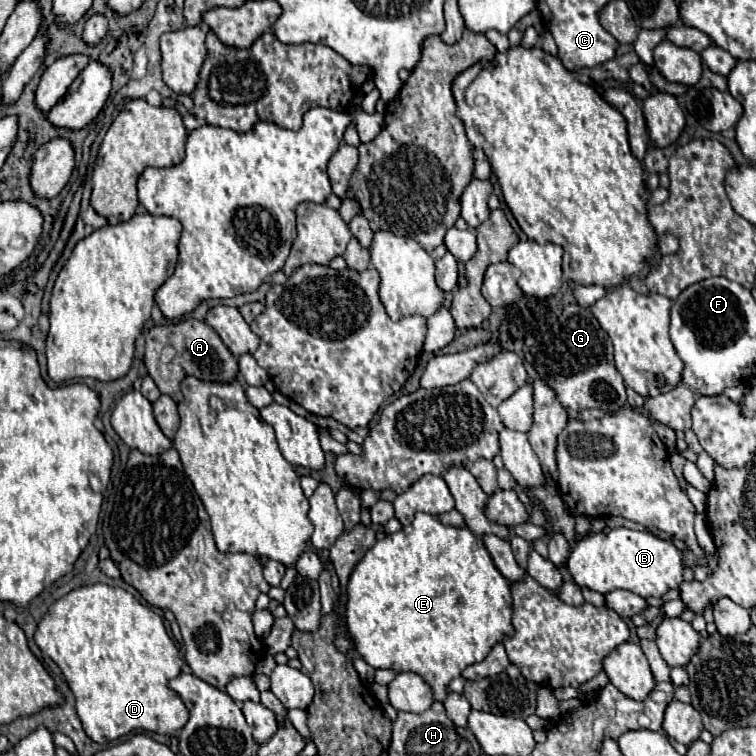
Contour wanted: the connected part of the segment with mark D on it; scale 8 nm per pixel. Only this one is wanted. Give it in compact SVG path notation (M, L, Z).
M92 584L92 586L82 586L82 588L76 588L72 592L68 592L66 596L62 596L60 600L56 600L48 612L42 616L38 628L36 628L36 634L34 634L34 640L38 644L38 648L42 650L42 654L50 656L58 668L62 670L70 690L74 692L74 698L76 698L76 712L78 712L78 718L82 720L82 726L84 726L84 732L88 738L92 738L94 742L98 744L108 744L112 740L118 740L120 736L132 732L132 730L146 730L146 732L160 732L160 734L176 734L188 720L188 710L184 706L184 702L178 698L178 694L174 694L170 688L168 688L168 680L178 676L180 674L180 666L184 664L182 658L180 658L180 652L176 650L174 642L168 638L166 634L166 628L162 624L162 618L152 612L150 608L142 606L132 594L128 594L126 590L122 588L112 588L112 586L106 586L106 584Z

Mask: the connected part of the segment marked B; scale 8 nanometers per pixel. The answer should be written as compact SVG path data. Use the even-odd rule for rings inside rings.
M614 528L608 534L600 532L576 542L568 558L568 572L580 588L586 586L600 594L622 588L642 598L662 598L668 590L682 584L684 554L672 542L660 540L646 530Z

